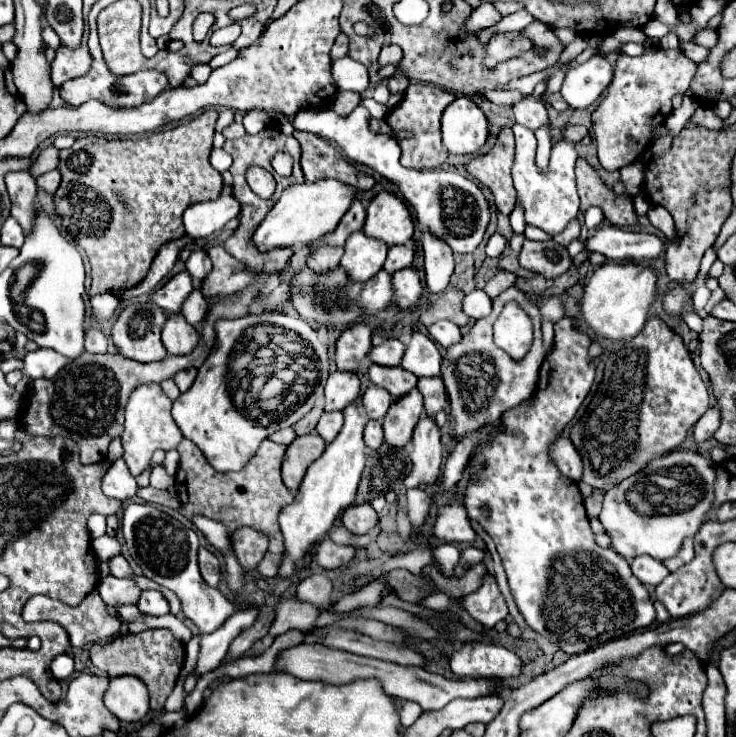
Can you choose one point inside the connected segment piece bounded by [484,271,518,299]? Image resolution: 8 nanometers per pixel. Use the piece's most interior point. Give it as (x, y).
(502, 280)

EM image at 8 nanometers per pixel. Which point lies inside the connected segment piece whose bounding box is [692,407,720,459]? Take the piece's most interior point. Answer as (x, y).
(708, 423)

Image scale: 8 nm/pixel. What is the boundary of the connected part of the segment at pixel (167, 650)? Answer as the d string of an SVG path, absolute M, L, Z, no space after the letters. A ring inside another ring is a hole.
M150 629L142 631L138 635L126 633L118 639L110 641L106 647L100 647L98 643L90 647L90 661L108 673L108 677L120 677L120 675L134 675L144 681L144 685L150 691L150 709L162 711L168 695L172 693L176 679L180 675L180 669L184 665L184 645L174 639L174 635L168 629ZM182 647L182 657L180 657Z

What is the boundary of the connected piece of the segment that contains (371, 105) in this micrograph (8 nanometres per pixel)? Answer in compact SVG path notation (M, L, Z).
M362 99L362 101L360 101L360 105L362 105L362 107L366 107L374 119L384 119L384 115L386 115L386 111L388 111L388 107L386 107L386 105L376 103L374 99Z

